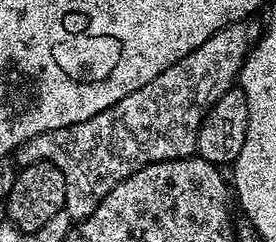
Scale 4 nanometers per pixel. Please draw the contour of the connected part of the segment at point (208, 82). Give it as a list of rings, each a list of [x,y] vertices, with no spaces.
[[[254,20],[244,22],[232,22],[220,32],[216,32],[200,48],[188,52],[184,60],[172,64],[156,80],[144,84],[144,88],[136,88],[124,100],[112,104],[104,112],[92,116],[92,120],[84,120],[80,124],[72,124],[68,128],[56,128],[44,132],[40,136],[32,136],[24,145],[16,151],[16,161],[19,167],[31,165],[33,162],[51,162],[64,174],[67,185],[65,213],[71,219],[81,220],[87,218],[94,209],[132,172],[144,168],[148,164],[156,164],[164,160],[176,160],[177,158],[189,158],[198,149],[198,133],[202,127],[202,121],[206,119],[207,112],[214,107],[216,100],[224,96],[238,82],[238,73],[242,71],[242,65],[254,43],[260,37],[260,26]]]

